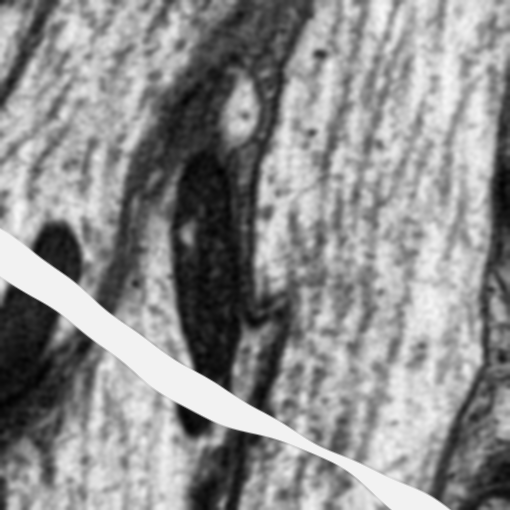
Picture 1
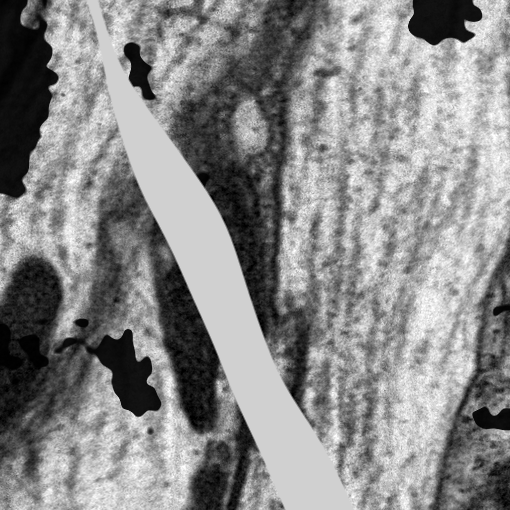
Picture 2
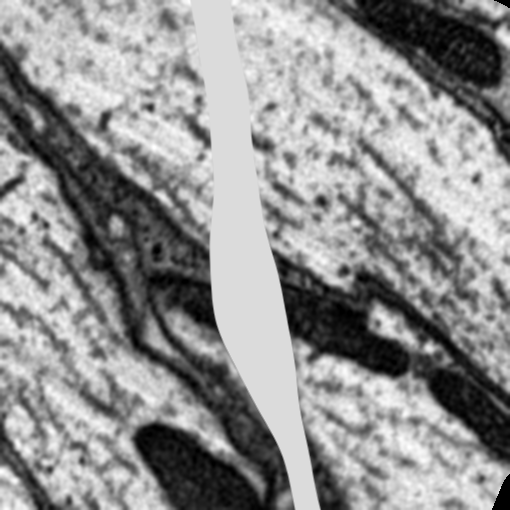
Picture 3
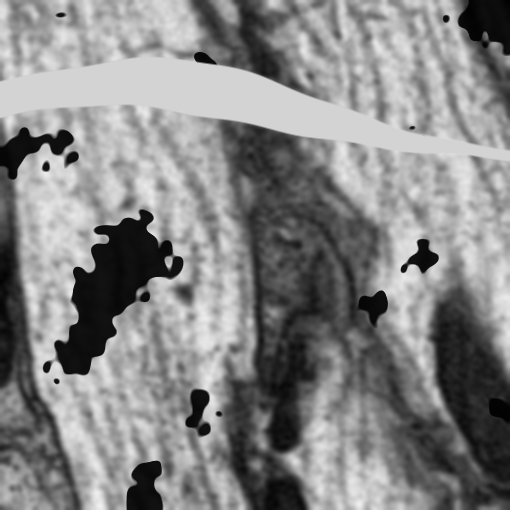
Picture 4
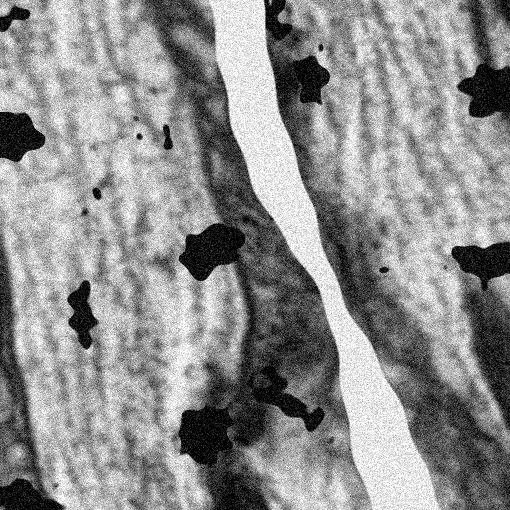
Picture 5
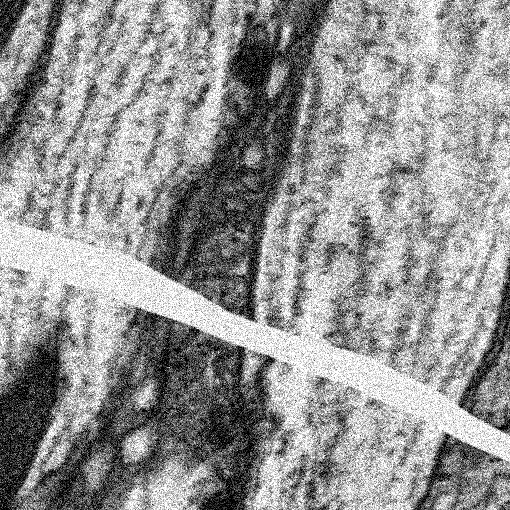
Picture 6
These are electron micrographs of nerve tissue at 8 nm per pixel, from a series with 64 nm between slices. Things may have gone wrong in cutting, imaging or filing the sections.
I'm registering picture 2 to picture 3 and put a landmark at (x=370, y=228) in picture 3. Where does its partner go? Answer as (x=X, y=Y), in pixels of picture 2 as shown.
(x=343, y=316)

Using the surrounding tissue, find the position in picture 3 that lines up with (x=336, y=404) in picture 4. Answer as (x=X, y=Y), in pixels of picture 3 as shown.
(x=341, y=388)

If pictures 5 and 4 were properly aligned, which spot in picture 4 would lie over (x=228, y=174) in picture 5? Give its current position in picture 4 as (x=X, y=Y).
(x=256, y=197)

